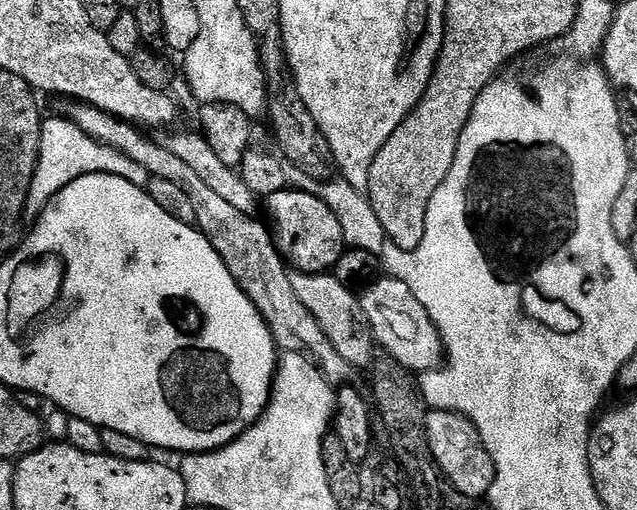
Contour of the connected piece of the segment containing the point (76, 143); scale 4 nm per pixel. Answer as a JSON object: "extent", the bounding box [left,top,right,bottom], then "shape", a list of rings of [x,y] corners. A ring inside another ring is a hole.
{"extent":[31,117,152,209],"shape":[[[69,117],[43,118],[42,148],[36,165],[36,175],[32,177],[31,202],[40,209],[46,207],[50,204],[50,199],[56,197],[60,189],[64,189],[64,185],[72,185],[72,181],[96,173],[124,177],[124,181],[132,181],[132,185],[137,187],[146,187],[152,178],[142,166],[136,165],[136,161],[132,161],[124,153],[88,137],[88,133],[84,133],[84,129],[80,129]]]}

